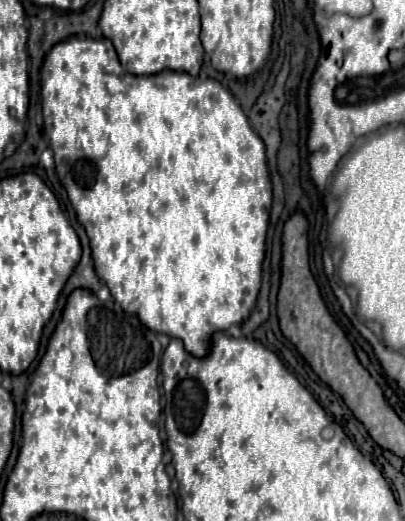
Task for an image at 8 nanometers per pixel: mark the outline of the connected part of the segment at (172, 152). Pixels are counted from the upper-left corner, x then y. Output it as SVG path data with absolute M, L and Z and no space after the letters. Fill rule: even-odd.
M69 36L71 42L57 42L43 60L41 66L41 100L43 100L43 122L49 136L55 166L61 184L65 186L69 200L77 212L77 220L85 228L91 240L91 256L95 272L105 280L113 298L125 312L137 314L139 320L155 332L181 338L185 350L195 356L205 356L209 350L209 336L219 330L227 330L231 324L241 324L255 306L259 284L261 284L261 262L265 254L265 232L271 210L271 182L267 172L267 158L263 140L249 126L249 120L233 94L217 80L201 80L187 72L163 70L151 76L127 74L109 38L77 38Z

